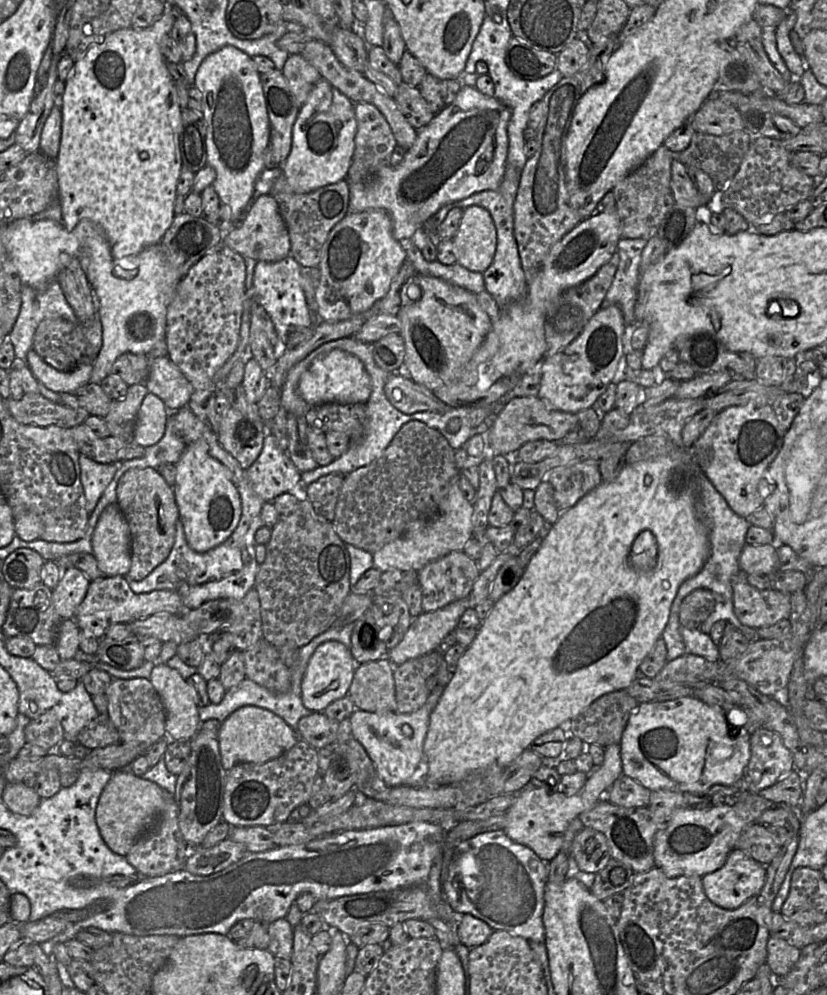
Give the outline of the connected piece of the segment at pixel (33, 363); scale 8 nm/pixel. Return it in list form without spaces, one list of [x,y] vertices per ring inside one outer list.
[[[32,348],[27,353],[26,365],[38,382],[53,392],[64,393],[89,382],[93,361],[83,361],[69,371],[59,371],[47,364]]]

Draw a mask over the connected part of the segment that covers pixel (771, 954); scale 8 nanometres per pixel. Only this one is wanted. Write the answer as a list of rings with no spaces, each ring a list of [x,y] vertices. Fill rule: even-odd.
[[[769,936],[765,963],[774,979],[785,976],[800,958],[801,949],[790,945],[782,938]]]

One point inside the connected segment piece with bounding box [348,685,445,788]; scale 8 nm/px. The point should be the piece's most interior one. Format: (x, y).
(394, 742)

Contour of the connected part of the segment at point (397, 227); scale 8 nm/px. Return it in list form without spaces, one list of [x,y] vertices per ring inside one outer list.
[[[462,85],[454,101],[418,130],[414,144],[407,150],[400,164],[380,168],[367,182],[350,184],[349,213],[377,209],[387,211],[393,223],[393,236],[405,249],[415,232],[423,229],[443,206],[474,193],[498,188],[505,173],[510,116],[510,110],[494,96],[486,96],[476,87]]]

